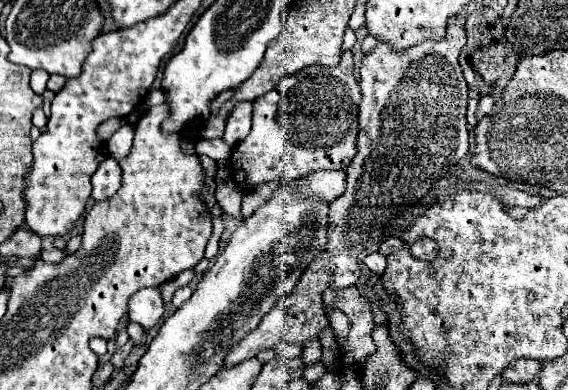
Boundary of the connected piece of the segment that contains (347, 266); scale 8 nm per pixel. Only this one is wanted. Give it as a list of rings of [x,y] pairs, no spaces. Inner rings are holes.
[[[451,17],[449,23],[447,23],[447,33],[441,41],[423,41],[419,45],[413,45],[413,47],[407,47],[407,49],[391,49],[387,43],[377,43],[371,53],[367,53],[363,57],[363,65],[359,69],[359,87],[361,87],[361,105],[359,105],[359,139],[357,139],[357,155],[353,157],[351,165],[345,169],[347,173],[347,189],[345,193],[338,197],[336,200],[329,204],[329,218],[331,223],[329,223],[329,245],[327,245],[327,251],[321,253],[313,263],[311,267],[307,267],[307,271],[301,275],[299,283],[293,287],[291,295],[285,295],[281,297],[281,301],[261,319],[259,327],[255,331],[251,331],[249,335],[245,335],[245,339],[241,339],[241,343],[237,343],[227,355],[225,355],[225,361],[223,361],[223,369],[229,369],[245,359],[251,359],[255,357],[259,351],[263,349],[269,349],[269,347],[275,347],[279,341],[287,339],[289,343],[299,343],[303,345],[305,341],[317,337],[325,327],[329,327],[329,321],[323,313],[323,303],[321,303],[321,293],[325,289],[343,289],[343,287],[349,287],[349,285],[355,285],[359,275],[361,275],[361,255],[369,255],[373,251],[377,251],[377,247],[387,239],[387,237],[401,237],[401,231],[405,231],[405,227],[413,225],[413,219],[417,219],[425,207],[429,207],[429,203],[433,203],[437,197],[441,195],[447,195],[451,189],[445,187],[445,175],[449,173],[451,167],[455,167],[467,153],[469,149],[469,133],[467,133],[467,121],[465,121],[465,111],[467,111],[467,83],[465,83],[465,77],[463,77],[463,71],[461,71],[461,65],[459,65],[459,51],[461,47],[465,45],[465,29],[463,29],[463,21],[461,17]]]

